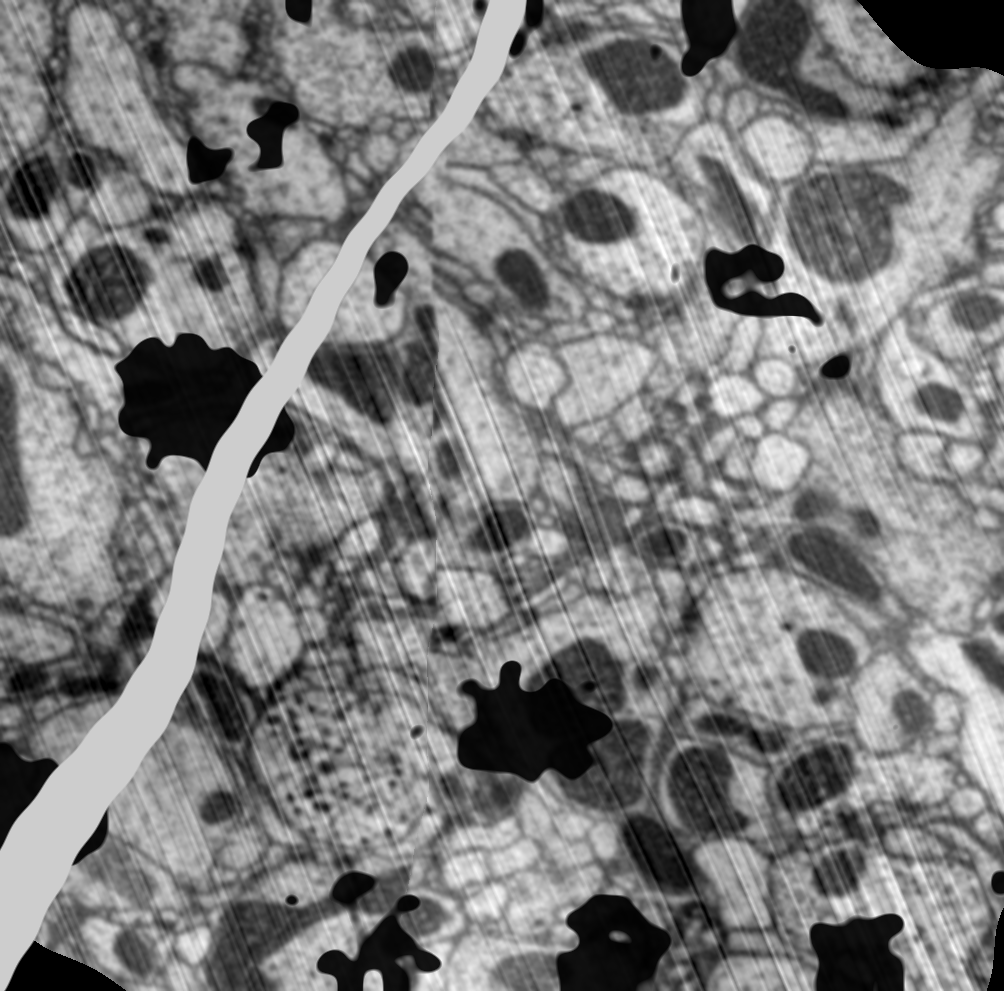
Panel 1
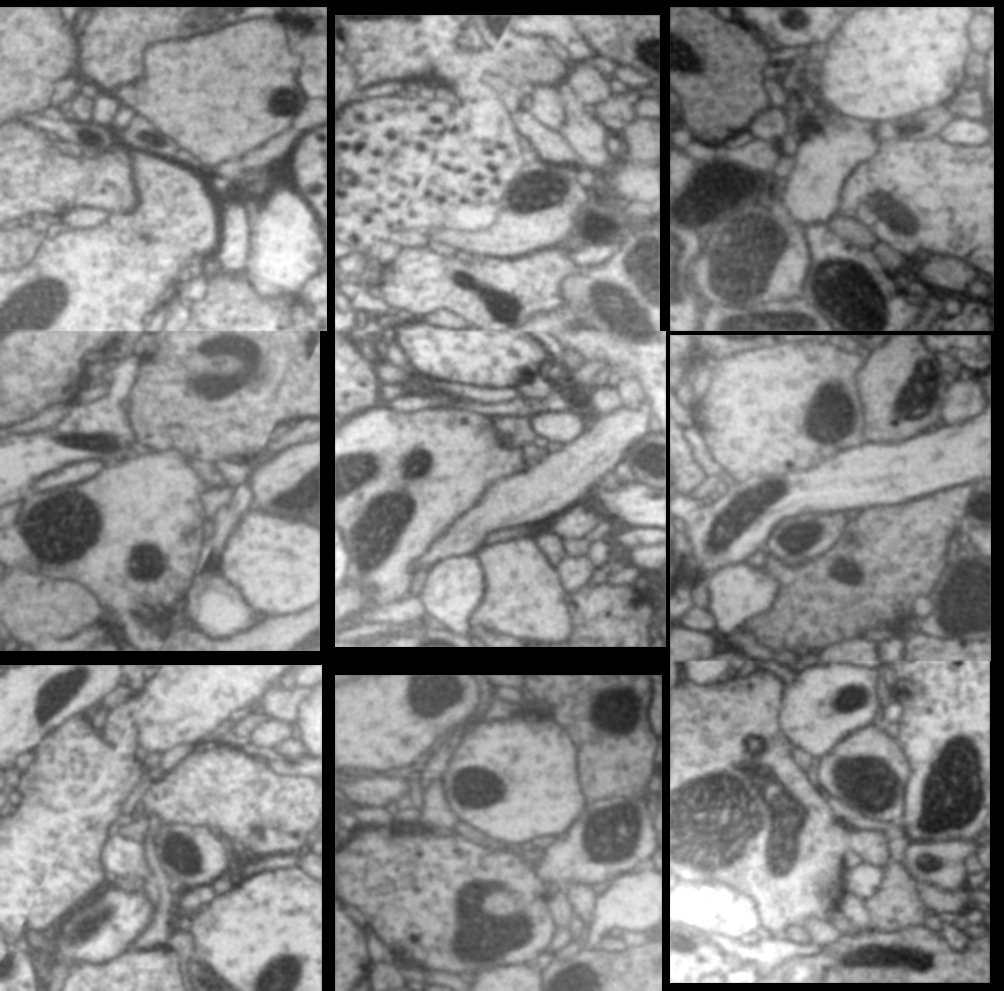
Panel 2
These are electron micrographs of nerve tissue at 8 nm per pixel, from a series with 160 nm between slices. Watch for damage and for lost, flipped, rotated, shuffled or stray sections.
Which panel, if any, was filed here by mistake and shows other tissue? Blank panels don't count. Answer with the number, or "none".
none

